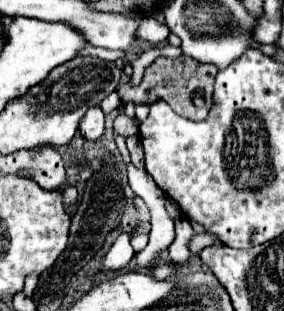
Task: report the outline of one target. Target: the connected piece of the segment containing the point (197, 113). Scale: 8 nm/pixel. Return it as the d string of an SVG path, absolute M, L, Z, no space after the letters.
M189 56L179 58L157 58L147 70L141 84L131 86L131 82L123 82L117 86L117 94L123 102L133 104L153 104L155 100L165 100L177 114L189 120L205 120L211 108L211 94L213 82L217 76L217 68L211 64L201 64L197 60L189 60Z

